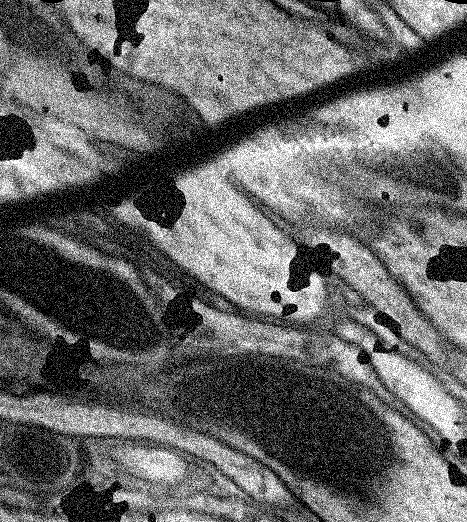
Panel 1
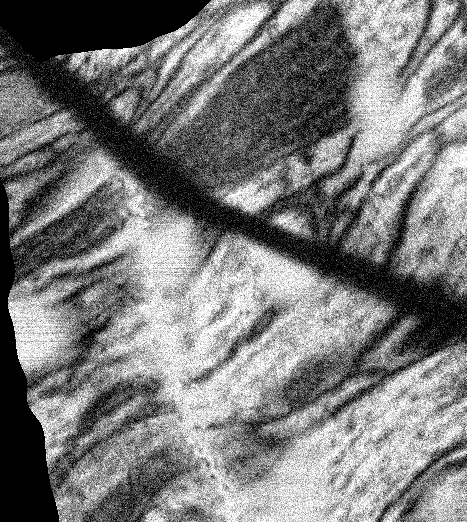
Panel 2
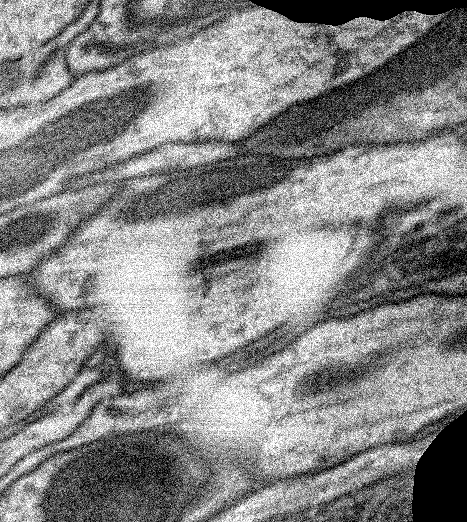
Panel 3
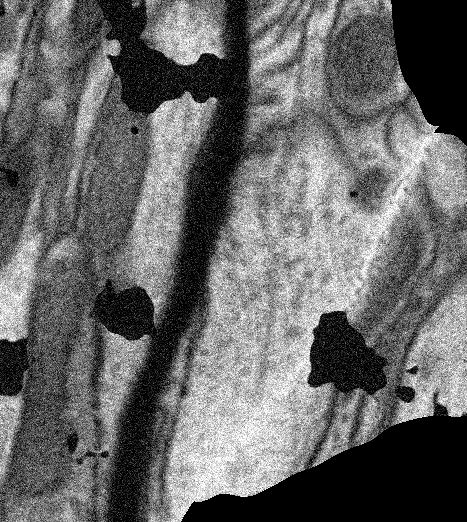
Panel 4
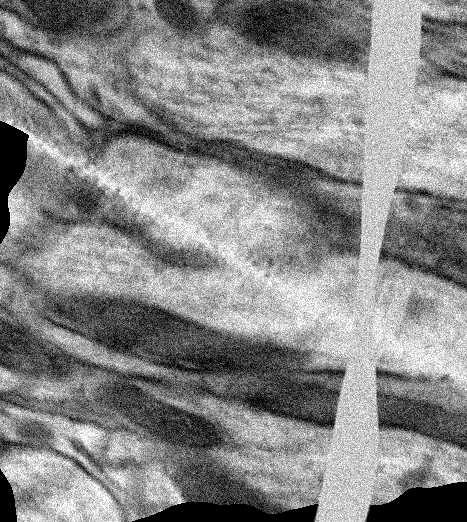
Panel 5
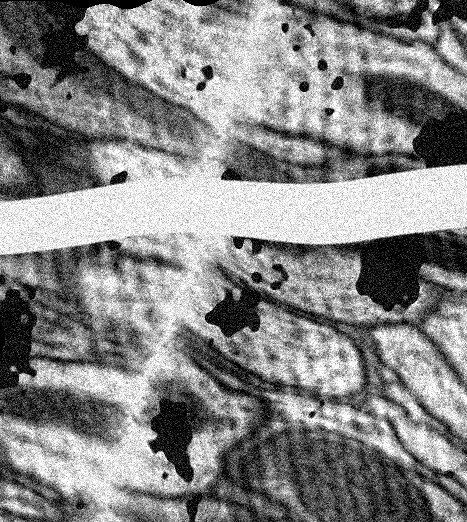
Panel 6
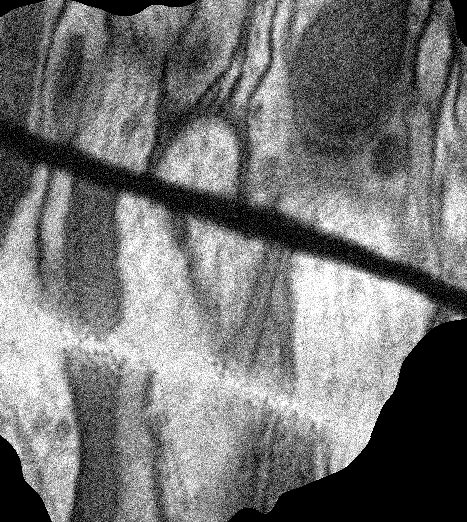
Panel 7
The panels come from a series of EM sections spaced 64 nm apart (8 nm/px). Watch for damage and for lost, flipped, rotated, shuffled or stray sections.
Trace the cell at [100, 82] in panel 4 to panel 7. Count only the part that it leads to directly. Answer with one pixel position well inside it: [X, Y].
[57, 207]

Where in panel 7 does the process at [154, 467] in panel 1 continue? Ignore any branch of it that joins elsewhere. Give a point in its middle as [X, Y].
[458, 203]

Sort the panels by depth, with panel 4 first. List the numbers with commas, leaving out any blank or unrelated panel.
4, 5, 7, 3, 6, 2, 1

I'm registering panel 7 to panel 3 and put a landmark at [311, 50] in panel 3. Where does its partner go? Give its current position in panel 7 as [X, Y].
[27, 410]

